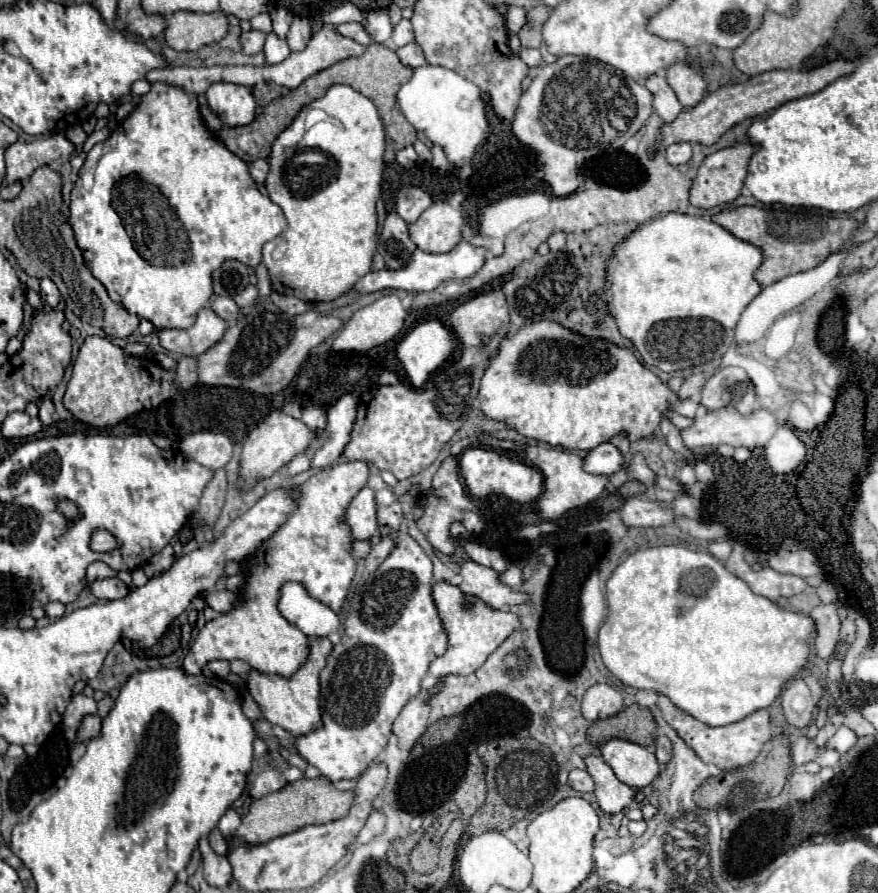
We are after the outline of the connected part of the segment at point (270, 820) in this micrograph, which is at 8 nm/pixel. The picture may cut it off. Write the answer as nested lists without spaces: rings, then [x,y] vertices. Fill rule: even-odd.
[[[326,777],[316,779],[300,779],[288,783],[284,789],[270,793],[250,805],[250,811],[242,817],[242,823],[236,831],[236,837],[242,839],[246,845],[268,843],[276,837],[294,833],[306,825],[322,825],[332,823],[348,815],[352,807],[354,793],[352,791],[338,791]]]

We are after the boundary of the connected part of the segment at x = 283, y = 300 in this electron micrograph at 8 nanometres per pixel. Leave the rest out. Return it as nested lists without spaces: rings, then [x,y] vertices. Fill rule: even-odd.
[[[275,291],[272,292],[270,299],[281,311],[291,316],[304,313],[313,308],[311,304],[294,296],[282,295]]]

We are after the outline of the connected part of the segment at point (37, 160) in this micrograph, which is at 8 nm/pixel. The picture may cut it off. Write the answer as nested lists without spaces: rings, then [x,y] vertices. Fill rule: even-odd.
[[[54,133],[30,143],[18,141],[6,149],[6,179],[8,183],[26,181],[38,167],[74,153],[74,143],[64,135]]]

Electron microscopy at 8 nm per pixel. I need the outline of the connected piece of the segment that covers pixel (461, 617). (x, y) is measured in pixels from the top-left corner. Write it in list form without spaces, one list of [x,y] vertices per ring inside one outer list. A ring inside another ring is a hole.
[[[434,583],[432,589],[440,619],[446,627],[448,633],[448,649],[442,657],[432,661],[430,673],[436,677],[446,677],[446,675],[470,675],[474,673],[488,655],[514,631],[518,629],[518,617],[514,613],[506,611],[494,611],[486,607],[478,597],[464,595],[456,585],[450,583]]]

